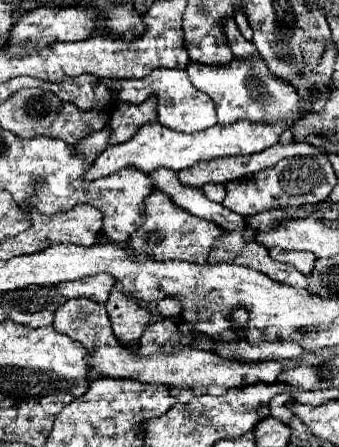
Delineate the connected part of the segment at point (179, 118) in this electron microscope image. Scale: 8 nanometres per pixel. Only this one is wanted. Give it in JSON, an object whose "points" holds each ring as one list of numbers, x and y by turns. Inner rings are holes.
{"points":[[156,68,146,78,130,78,130,80,112,80,112,78,100,78,100,82,112,92,114,104,126,102,126,104,142,104,148,98,156,98,158,121,167,128,180,132,198,132,217,124,216,110,212,100,192,88,186,70,168,70,168,68]]}

